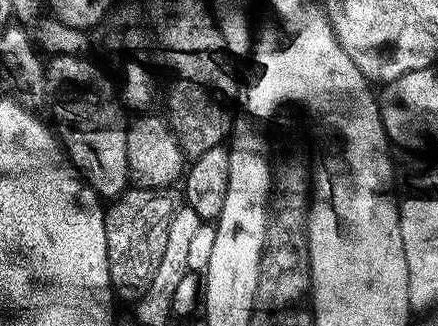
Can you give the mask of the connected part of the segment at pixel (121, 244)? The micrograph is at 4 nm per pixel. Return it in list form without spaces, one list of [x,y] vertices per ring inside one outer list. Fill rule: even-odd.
[[[133,187],[131,190],[111,201],[104,221],[106,222],[106,242],[112,283],[117,289],[143,293],[154,282],[158,266],[166,254],[170,239],[170,226],[178,211],[178,203],[168,190]]]

